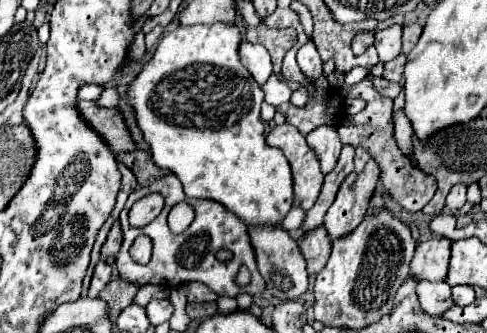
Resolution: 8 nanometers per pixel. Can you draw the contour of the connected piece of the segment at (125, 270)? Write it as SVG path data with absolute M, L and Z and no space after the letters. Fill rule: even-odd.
M168 174L168 176L162 176L158 178L154 184L150 186L140 186L136 188L130 196L128 196L128 202L126 206L122 208L120 212L120 224L122 224L122 232L124 232L124 242L122 242L122 248L120 248L120 254L116 256L116 266L118 266L118 272L122 278L130 280L130 282L138 282L138 284L158 284L158 286L166 286L166 288L176 288L188 280L198 280L198 282L204 282L208 288L212 288L218 296L238 296L242 292L248 292L248 294L260 294L264 290L264 278L260 276L258 268L256 268L256 254L252 252L252 244L250 244L250 236L248 236L248 226L238 218L234 216L232 212L228 212L224 206L216 204L214 200L188 200L184 196L184 190L182 190L182 184L176 176ZM150 192L160 192L164 198L166 198L166 206L164 210L160 212L160 216L150 222L148 226L144 228L132 228L128 224L128 210L132 206L132 202L140 200L142 196L150 194ZM178 202L188 202L194 210L196 210L196 218L192 222L192 226L182 232L182 234L172 234L168 230L168 224L166 224L166 216L170 212L170 208ZM140 234L146 234L152 238L154 242L154 250L152 250L152 260L146 264L146 266L140 266L136 264L130 254L128 254L128 248L130 244L134 242L136 236ZM220 248L226 248L230 250L234 256L226 262L218 260L216 258L216 252ZM246 264L246 268L250 270L250 284L248 286L238 286L236 284L236 276L240 272L240 266Z

